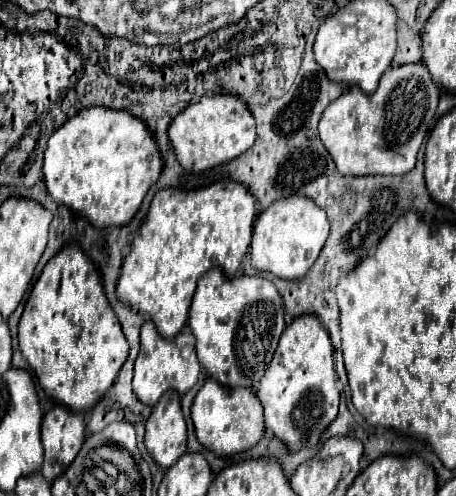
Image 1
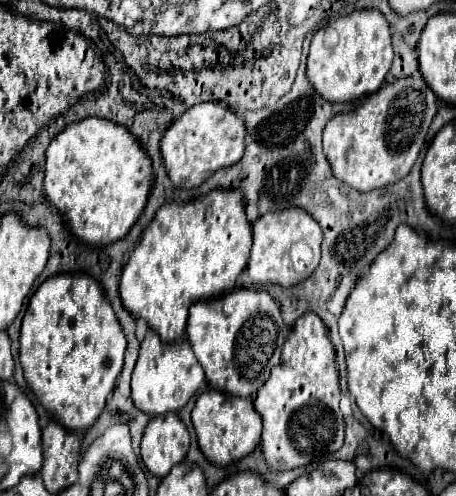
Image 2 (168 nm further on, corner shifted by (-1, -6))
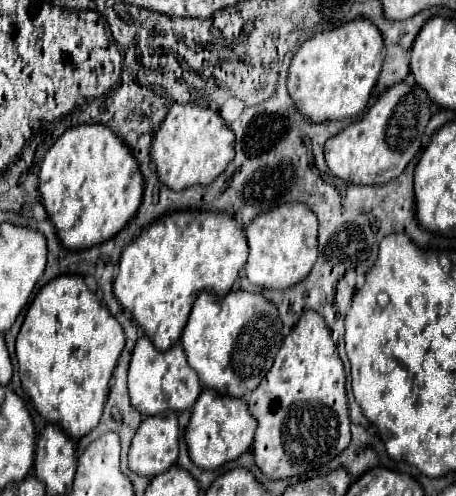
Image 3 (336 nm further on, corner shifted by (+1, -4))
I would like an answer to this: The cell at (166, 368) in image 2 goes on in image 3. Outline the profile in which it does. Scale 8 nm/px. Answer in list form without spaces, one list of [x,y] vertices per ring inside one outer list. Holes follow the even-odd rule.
[[[140,337],[132,351],[130,373],[128,373],[130,403],[142,415],[158,415],[164,411],[186,411],[198,399],[202,387],[198,373],[188,365],[184,347],[180,343],[172,345],[168,351],[158,351],[148,337]]]

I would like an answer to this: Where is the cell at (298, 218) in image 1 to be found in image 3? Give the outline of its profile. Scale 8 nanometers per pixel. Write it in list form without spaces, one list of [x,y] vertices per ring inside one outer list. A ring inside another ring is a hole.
[[[284,203],[254,217],[246,227],[250,255],[244,269],[248,281],[266,289],[288,289],[300,283],[314,267],[318,229],[316,215],[304,203]]]

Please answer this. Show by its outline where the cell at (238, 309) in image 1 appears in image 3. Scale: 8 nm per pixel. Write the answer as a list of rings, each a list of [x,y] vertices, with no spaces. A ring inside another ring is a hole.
[[[240,289],[230,291],[222,299],[214,293],[200,293],[182,333],[182,347],[204,387],[230,397],[244,397],[254,391],[270,371],[282,339],[278,309],[262,295]]]

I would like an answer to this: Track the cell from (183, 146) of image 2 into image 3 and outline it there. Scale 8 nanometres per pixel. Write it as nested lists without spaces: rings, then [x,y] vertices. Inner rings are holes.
[[[174,105],[154,135],[150,155],[156,163],[158,177],[166,187],[182,191],[196,183],[208,185],[234,159],[234,133],[220,113],[210,107]]]

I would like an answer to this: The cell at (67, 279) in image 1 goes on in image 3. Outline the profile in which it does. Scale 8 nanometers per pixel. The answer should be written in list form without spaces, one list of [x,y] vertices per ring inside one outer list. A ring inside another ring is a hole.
[[[60,275],[46,283],[34,301],[30,303],[22,329],[16,337],[16,359],[24,391],[30,395],[36,411],[50,423],[62,425],[62,429],[72,437],[80,439],[90,433],[100,417],[102,407],[108,397],[108,383],[114,373],[116,361],[124,347],[124,329],[112,317],[102,301],[96,301],[94,293],[88,289],[84,277],[80,275]]]

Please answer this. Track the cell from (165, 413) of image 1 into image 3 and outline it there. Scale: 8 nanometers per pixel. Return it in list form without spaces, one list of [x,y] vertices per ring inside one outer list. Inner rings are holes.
[[[176,413],[146,417],[130,447],[130,469],[138,475],[156,477],[170,465],[176,465],[178,443],[180,431]]]

